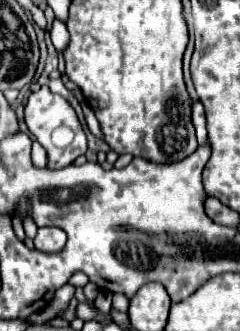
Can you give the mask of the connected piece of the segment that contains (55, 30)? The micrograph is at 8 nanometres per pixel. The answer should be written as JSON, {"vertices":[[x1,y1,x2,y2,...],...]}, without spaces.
{"vertices":[[54,19,52,23,52,29,50,29,50,37,52,37,52,43,56,47,56,51,64,51,64,47,68,45,68,31,66,31,66,25,58,19]]}

